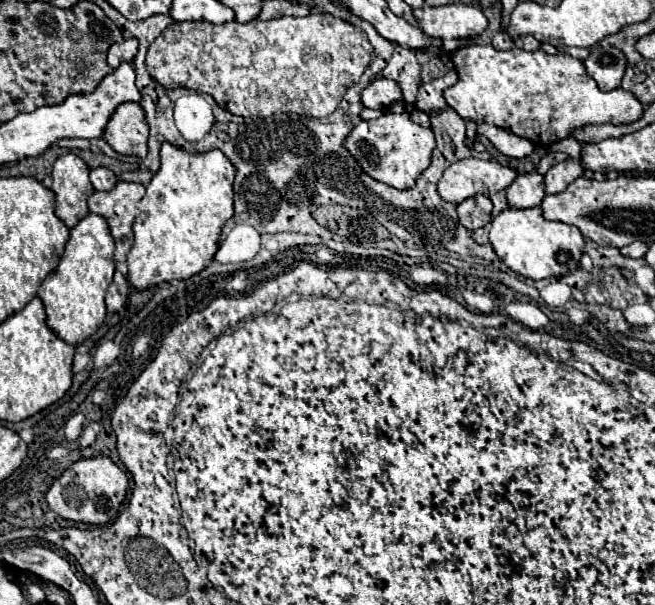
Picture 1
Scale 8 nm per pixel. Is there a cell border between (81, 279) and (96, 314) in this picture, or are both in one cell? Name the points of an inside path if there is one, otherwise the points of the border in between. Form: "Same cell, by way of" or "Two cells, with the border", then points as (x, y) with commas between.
Same cell, by way of (86, 297)

